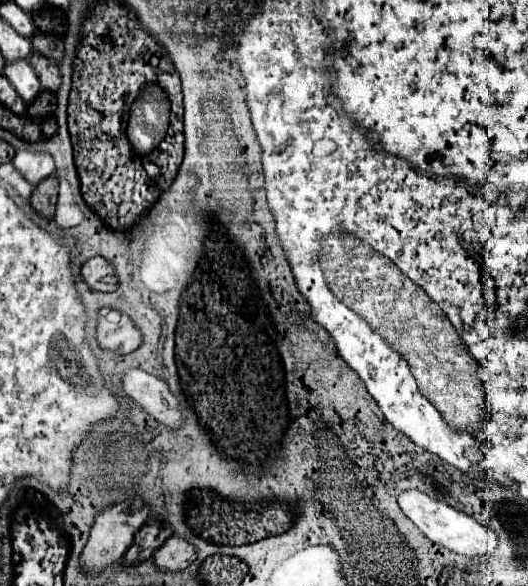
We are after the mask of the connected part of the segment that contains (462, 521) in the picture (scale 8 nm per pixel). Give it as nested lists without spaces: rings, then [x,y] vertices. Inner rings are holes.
[[[405,490],[403,494],[399,494],[399,506],[405,512],[405,516],[425,534],[429,536],[429,540],[433,540],[435,544],[441,544],[457,554],[475,554],[475,556],[483,556],[483,554],[493,554],[497,550],[497,536],[493,530],[489,530],[487,526],[479,524],[473,516],[451,508],[449,504],[445,504],[439,498],[433,498],[425,492],[419,490]]]

